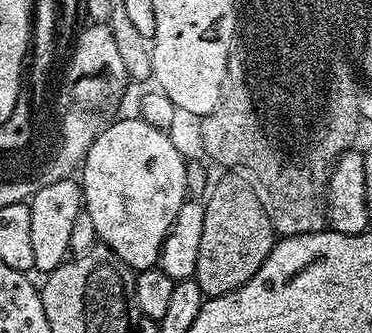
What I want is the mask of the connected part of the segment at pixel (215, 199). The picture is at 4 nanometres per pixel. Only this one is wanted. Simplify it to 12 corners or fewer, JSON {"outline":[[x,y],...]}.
{"outline":[[240,177],[204,199],[195,277],[210,298],[273,251],[271,220]]}

